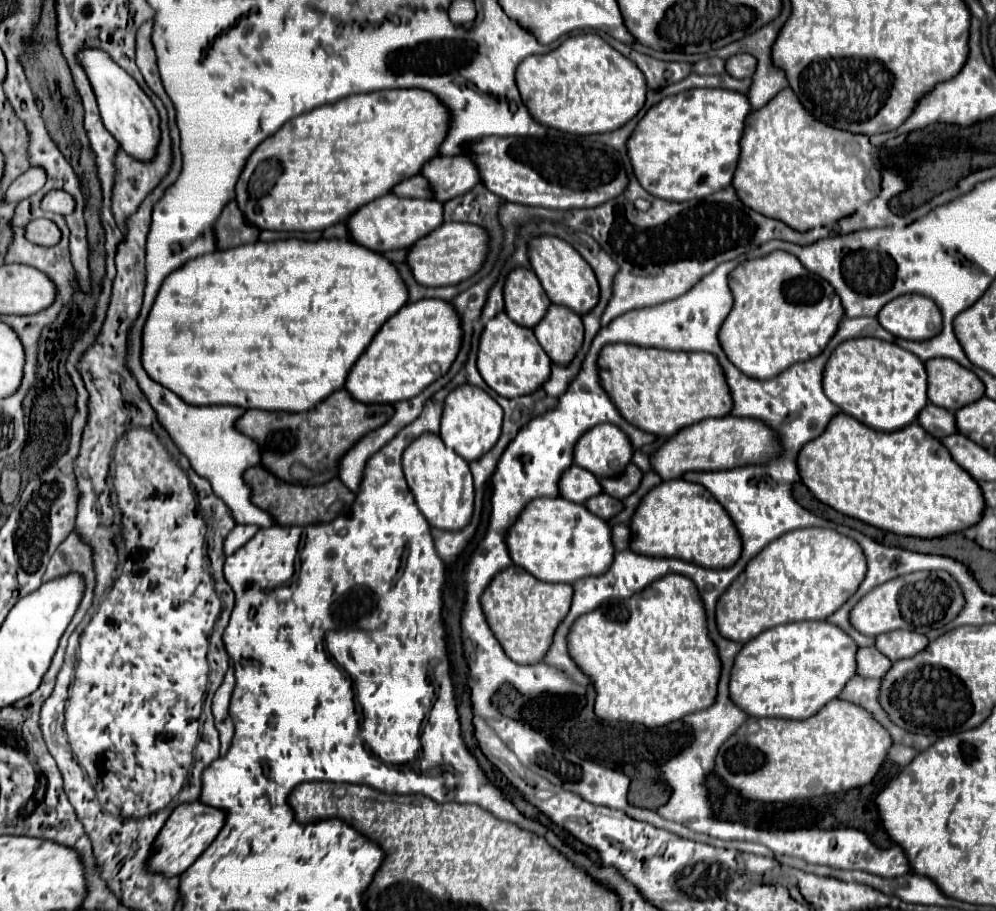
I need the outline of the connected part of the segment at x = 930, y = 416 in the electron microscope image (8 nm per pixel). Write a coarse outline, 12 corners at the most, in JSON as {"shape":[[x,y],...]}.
{"shape":[[933,403],[917,419],[933,437],[957,433],[951,411]]}

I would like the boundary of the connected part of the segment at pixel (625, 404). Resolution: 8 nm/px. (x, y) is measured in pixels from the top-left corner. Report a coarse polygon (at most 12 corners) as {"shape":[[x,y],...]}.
{"shape":[[605,345],[603,389],[661,437],[733,411],[711,353]]}

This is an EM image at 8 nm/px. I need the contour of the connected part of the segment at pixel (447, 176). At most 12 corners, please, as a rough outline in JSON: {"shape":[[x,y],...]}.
{"shape":[[465,153],[423,167],[433,197],[449,201],[481,183]]}

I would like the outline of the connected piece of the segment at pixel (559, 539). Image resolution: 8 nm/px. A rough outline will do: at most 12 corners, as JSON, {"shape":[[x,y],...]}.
{"shape":[[533,499],[509,529],[515,565],[551,583],[603,575],[609,521]]}

